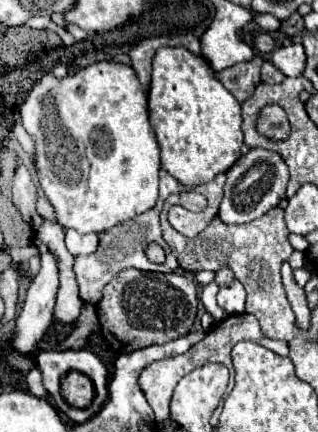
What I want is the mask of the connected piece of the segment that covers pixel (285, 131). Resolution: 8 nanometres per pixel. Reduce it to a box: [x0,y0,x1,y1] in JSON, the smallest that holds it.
[257,106,291,140]

